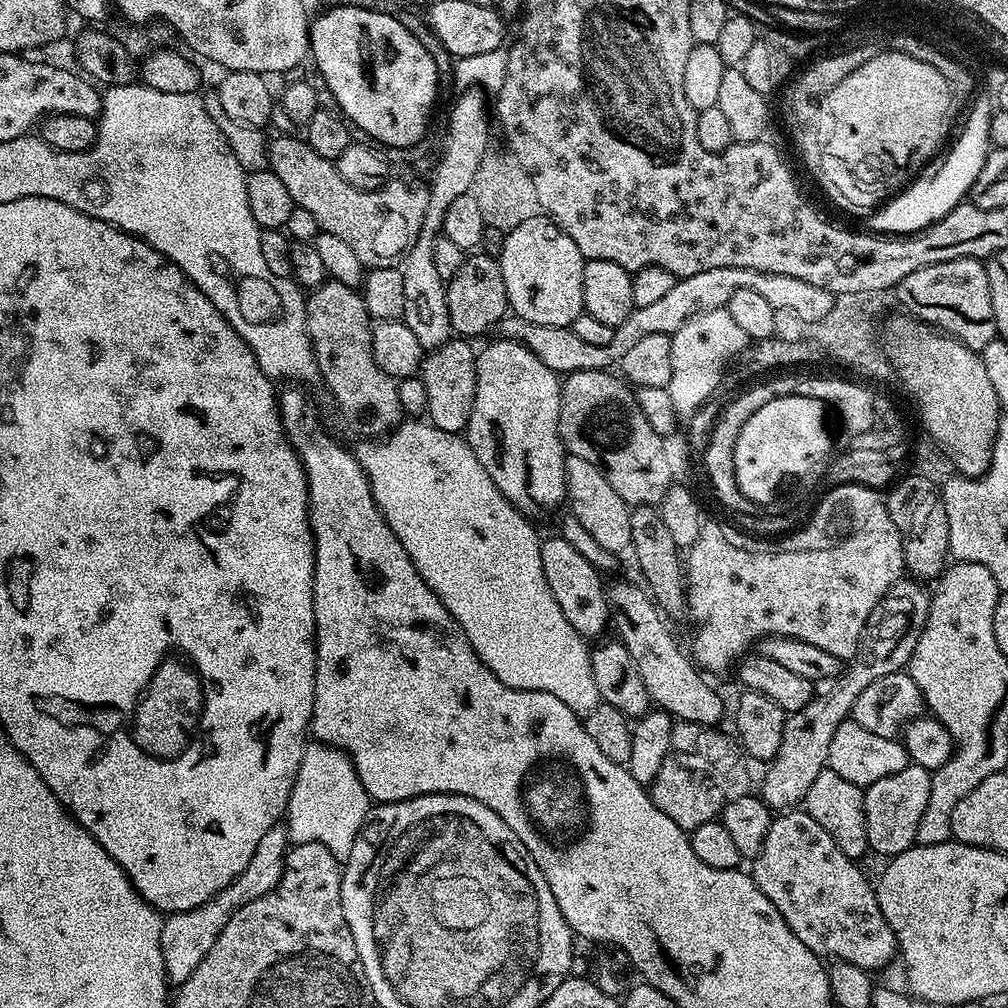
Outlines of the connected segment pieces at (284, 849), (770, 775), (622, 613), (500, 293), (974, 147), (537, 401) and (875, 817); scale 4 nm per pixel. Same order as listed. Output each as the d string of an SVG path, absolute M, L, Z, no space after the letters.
M283 823L274 825L266 830L262 842L258 842L258 850L254 850L254 858L250 858L250 866L246 866L246 870L238 874L233 884L223 888L214 899L208 900L202 906L194 910L171 913L164 920L160 931L160 949L164 959L164 971L168 973L168 979L173 985L185 984L192 977L192 971L196 969L198 962L202 962L202 958L210 954L210 946L218 938L222 926L226 926L226 922L234 918L237 910L246 906L246 902L254 902L254 898L262 898L262 894L278 886L284 873L284 859L288 857L289 847L287 827Z
M901 578L894 586L890 586L878 606L874 606L864 627L858 650L843 675L829 687L833 688L825 696L813 695L811 702L802 706L802 710L788 716L786 730L782 730L782 746L765 767L768 769L765 770L764 781L758 789L760 799L769 808L792 810L803 805L806 790L810 790L814 778L818 778L818 774L822 774L822 770L828 767L834 730L838 730L838 726L849 719L858 694L862 694L862 690L866 690L866 686L870 686L874 678L907 669L914 654L914 646L918 646L918 638L922 638L922 630L926 626L926 618L932 605L929 589L923 587L927 588L916 578Z
M620 580L617 584L609 583L606 591L614 632L616 628L615 635L634 657L638 674L642 674L642 682L646 682L653 705L686 724L719 725L720 711L724 708L719 694L704 681L705 673L697 667L691 655L685 649L684 652L680 649L675 634L668 629L669 621L657 608L655 600L637 584Z
M487 254L469 255L462 270L458 270L458 274L454 274L447 285L446 306L450 306L450 322L457 337L473 338L472 336L480 336L491 328L493 331L509 315L506 282L502 282L502 266L497 257Z
M987 91L975 95L972 101L974 102L972 106L969 105L970 112L960 136L958 132L956 142L936 172L926 178L917 177L871 213L867 217L869 220L866 225L869 231L879 235L912 235L945 217L971 193L974 181L992 149L989 142L990 118L996 110L993 95Z
M496 338L476 358L476 393L474 406L466 429L468 445L474 450L478 462L486 466L486 474L494 478L494 486L518 511L529 518L537 518L543 512L552 512L565 503L568 494L566 482L566 449L560 438L560 386L562 380L551 372L525 344L517 340Z
M909 762L902 770L898 770L898 774L886 774L886 778L878 778L878 782L869 784L864 789L866 834L869 849L873 853L891 858L916 844L918 822L922 822L926 802L930 802L931 781L931 772Z

